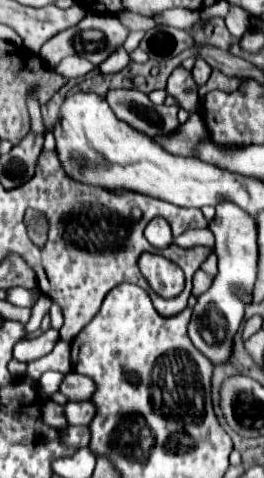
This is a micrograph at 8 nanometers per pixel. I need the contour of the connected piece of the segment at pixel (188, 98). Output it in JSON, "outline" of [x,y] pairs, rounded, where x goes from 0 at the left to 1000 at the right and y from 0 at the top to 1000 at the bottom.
{"outline":[[[667,140],[636,165],[636,199],[659,199],[682,211],[682,224],[735,232],[750,220],[750,178],[727,165],[727,153],[697,140]]]}

